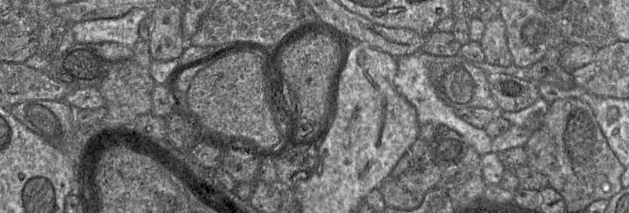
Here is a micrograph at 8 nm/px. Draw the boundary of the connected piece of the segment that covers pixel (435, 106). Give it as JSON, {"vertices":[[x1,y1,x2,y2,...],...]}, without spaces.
{"vertices":[[419,51,411,55,405,55,397,59,397,73,394,77,396,90,414,106,417,112,419,125,433,123,445,125,458,132,468,146,472,146,480,156,492,151,490,138,485,129,474,127,456,115,455,109,447,105,437,94,436,88,431,81,432,65,436,62,436,55]]}

